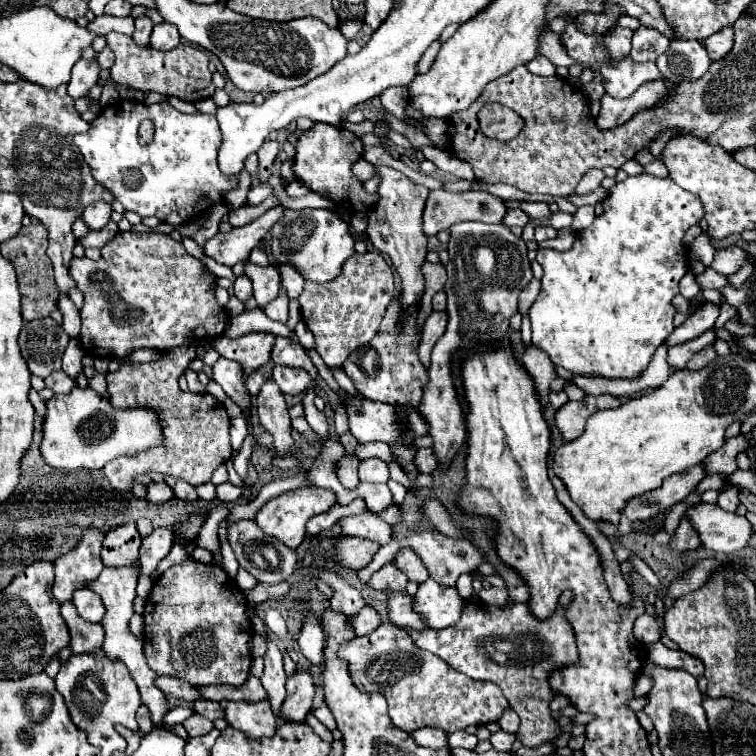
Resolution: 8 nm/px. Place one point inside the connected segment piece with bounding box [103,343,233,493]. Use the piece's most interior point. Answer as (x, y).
(196, 426)

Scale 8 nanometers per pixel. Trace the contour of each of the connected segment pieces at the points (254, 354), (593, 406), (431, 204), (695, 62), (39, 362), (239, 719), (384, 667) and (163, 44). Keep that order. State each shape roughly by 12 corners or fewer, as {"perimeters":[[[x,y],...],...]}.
{"perimeters":[[[273,333],[219,335],[213,349],[239,361],[245,375],[271,359]],[[587,395],[555,413],[565,441],[585,431],[587,419],[601,409],[615,409],[613,395]],[[431,191],[423,233],[459,221],[501,223],[507,203],[485,191]],[[675,39],[655,61],[675,85],[711,65],[703,43]],[[51,317],[25,323],[19,345],[29,371],[59,371],[69,335]],[[221,701],[225,721],[247,739],[271,737],[277,717],[269,701]],[[381,623],[339,649],[391,721],[447,733],[499,721],[501,689]],[[159,23],[151,33],[151,47],[169,51],[181,43],[175,25]]]}

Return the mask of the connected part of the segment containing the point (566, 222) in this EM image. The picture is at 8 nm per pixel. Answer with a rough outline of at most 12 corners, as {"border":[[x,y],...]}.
{"border":[[559,211],[551,215],[549,225],[555,229],[571,227],[573,215]]}

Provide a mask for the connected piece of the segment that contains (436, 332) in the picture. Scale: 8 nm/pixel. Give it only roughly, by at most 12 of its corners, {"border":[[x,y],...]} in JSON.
{"border":[[433,311],[423,325],[419,359],[429,367],[431,349],[447,329],[447,311]]}

